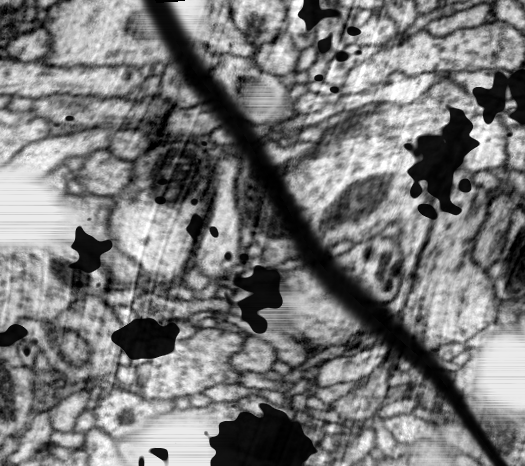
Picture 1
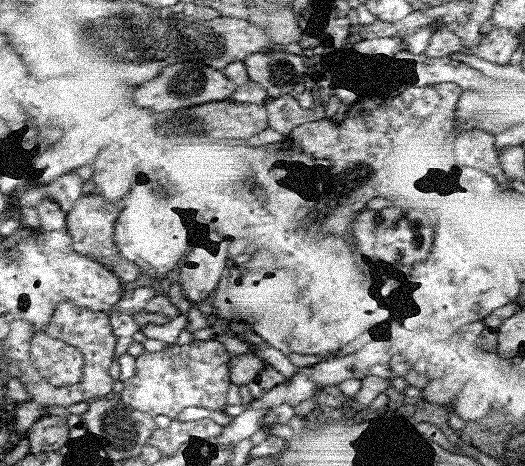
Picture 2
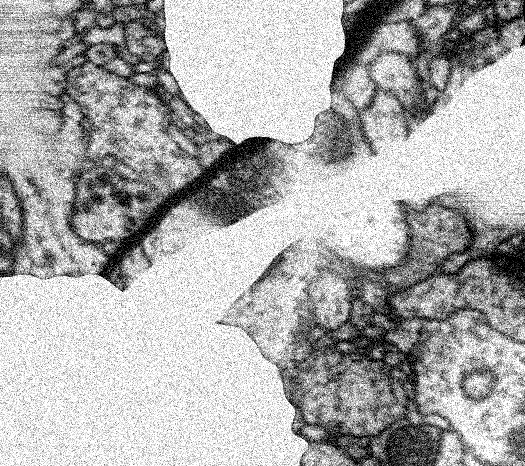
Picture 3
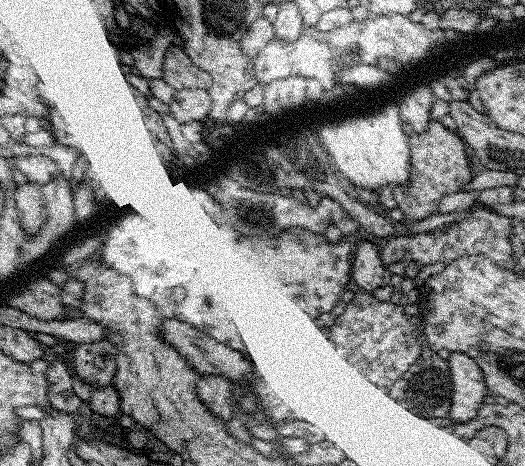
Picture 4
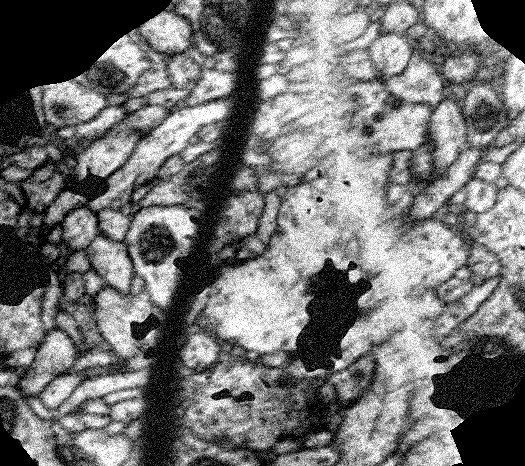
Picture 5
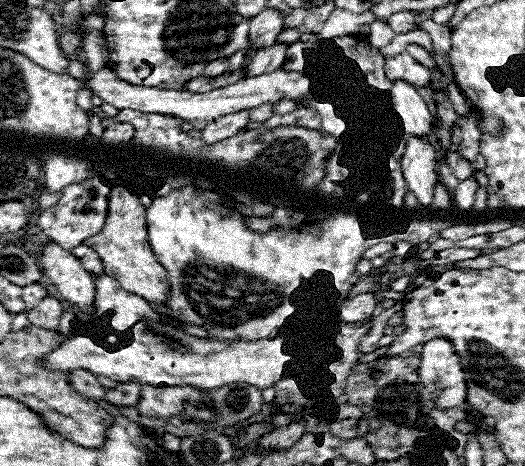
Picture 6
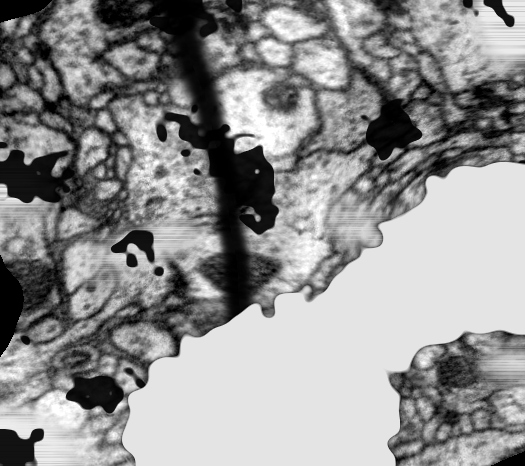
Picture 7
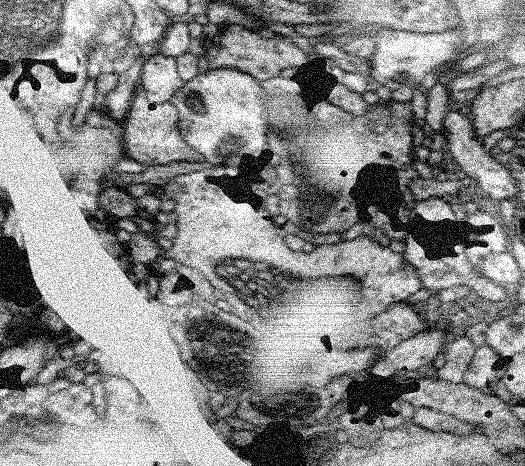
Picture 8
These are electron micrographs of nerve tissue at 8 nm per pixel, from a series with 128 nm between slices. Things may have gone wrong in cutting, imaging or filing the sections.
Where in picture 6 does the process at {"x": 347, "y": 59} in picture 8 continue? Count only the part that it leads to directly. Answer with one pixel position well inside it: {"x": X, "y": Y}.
{"x": 261, "y": 62}

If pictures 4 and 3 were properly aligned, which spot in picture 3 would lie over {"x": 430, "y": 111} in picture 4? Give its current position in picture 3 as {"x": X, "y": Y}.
{"x": 401, "y": 129}

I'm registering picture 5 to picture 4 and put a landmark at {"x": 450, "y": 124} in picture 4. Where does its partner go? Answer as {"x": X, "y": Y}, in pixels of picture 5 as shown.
{"x": 96, "y": 305}

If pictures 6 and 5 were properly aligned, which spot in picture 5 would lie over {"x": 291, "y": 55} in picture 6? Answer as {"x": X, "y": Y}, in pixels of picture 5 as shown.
{"x": 166, "y": 109}

